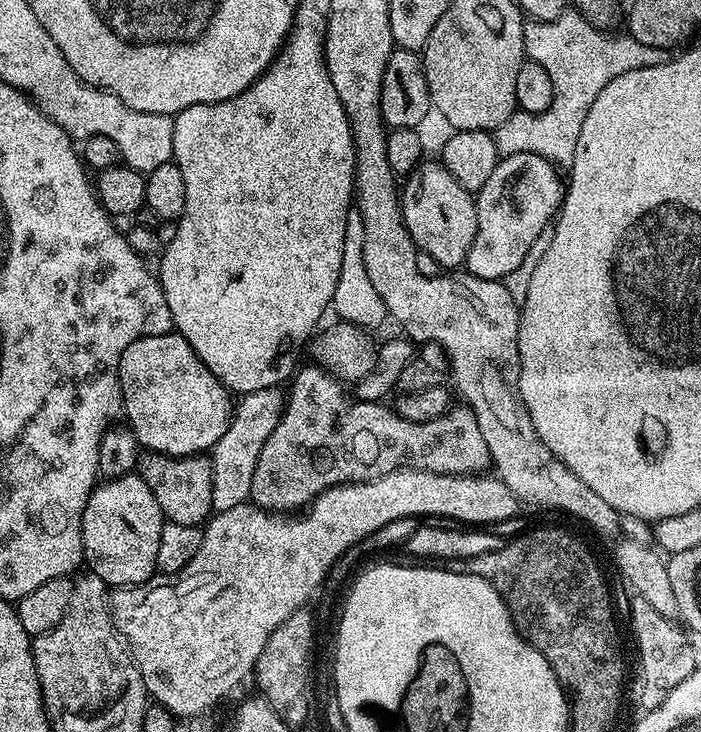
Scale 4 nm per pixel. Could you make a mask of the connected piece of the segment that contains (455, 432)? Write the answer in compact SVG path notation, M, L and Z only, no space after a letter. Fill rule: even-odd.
M319 366L311 367L301 367L291 377L292 389L287 389L280 424L274 426L270 438L258 454L250 497L251 503L256 507L265 508L267 512L288 514L301 506L311 504L328 488L339 484L357 484L363 480L377 480L379 476L385 476L405 466L411 466L422 472L466 476L483 473L491 465L492 459L490 450L486 446L486 438L482 438L478 418L471 408L449 407L447 412L425 424L415 424L397 416L392 408L380 412L380 416L376 416L376 408L356 408L356 420L336 420L338 414L348 409L348 404L344 404L345 385L331 372L326 372Z

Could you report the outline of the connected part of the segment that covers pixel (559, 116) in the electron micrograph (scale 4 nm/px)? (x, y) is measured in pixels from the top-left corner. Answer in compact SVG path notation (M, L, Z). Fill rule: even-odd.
M565 10L557 20L529 19L524 25L524 50L529 57L542 58L546 66L546 74L550 74L550 82L554 82L554 102L548 111L535 113L525 124L516 124L515 119L502 122L502 126L494 129L496 148L501 157L514 154L530 154L553 165L571 165L574 158L574 146L578 146L578 134L582 134L582 122L586 122L586 114L590 114L590 106L594 106L594 98L602 94L602 89L609 82L614 82L618 74L626 74L630 70L638 70L646 66L658 66L666 59L665 49L646 46L630 35L608 36L607 31L596 28L575 10Z

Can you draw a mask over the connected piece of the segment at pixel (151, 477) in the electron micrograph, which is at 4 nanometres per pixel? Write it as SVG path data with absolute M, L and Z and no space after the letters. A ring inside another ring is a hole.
M145 451L138 461L138 475L146 482L146 486L150 486L154 498L158 498L158 506L164 511L165 521L173 520L182 526L200 526L213 515L212 461L207 455L173 458L157 452Z

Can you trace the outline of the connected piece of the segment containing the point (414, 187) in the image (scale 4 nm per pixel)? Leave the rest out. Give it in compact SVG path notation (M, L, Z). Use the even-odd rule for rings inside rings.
M422 162L403 181L400 213L417 249L430 254L439 262L441 269L456 270L467 261L478 230L476 202L473 193L467 192L443 164L428 163Z

